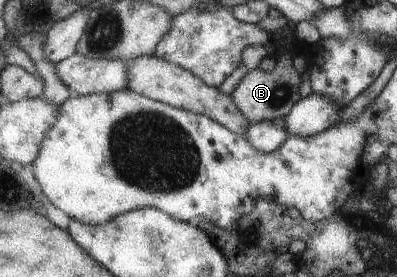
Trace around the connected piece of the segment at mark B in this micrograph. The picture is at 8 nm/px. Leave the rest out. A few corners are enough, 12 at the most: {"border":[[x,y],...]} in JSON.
{"border":[[293,52],[248,70],[230,97],[250,124],[281,119],[300,100]]}

